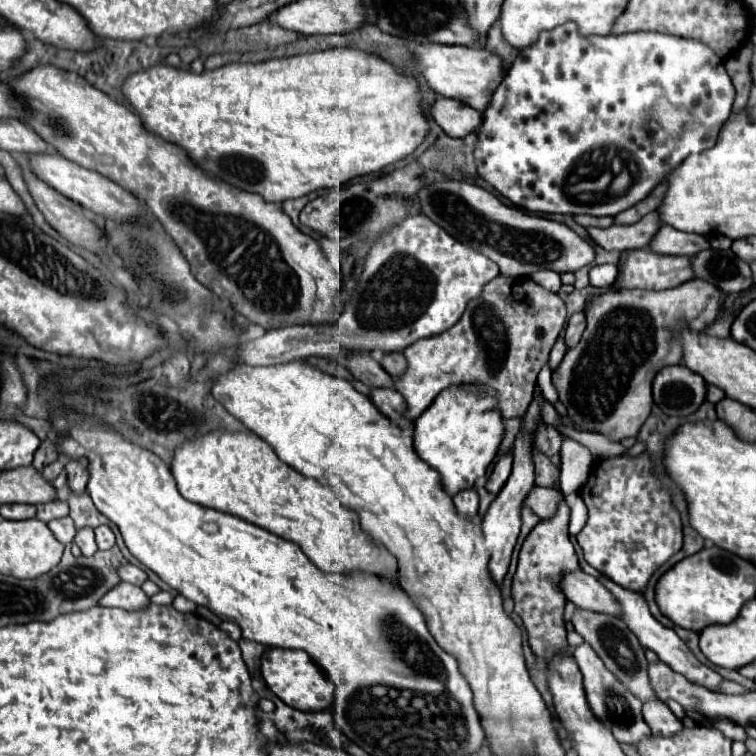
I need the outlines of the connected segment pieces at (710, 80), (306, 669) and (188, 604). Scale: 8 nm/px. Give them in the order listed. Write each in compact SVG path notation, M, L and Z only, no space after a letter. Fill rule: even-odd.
M564 23L552 31L544 31L536 43L532 43L530 47L522 49L516 57L516 61L512 63L512 67L508 69L506 77L502 79L502 83L498 85L498 89L492 95L490 107L484 111L484 123L482 123L482 131L478 133L478 143L476 143L476 165L478 165L478 173L480 177L484 177L496 191L500 191L504 197L508 197L514 205L524 207L532 213L568 213L568 215L578 215L578 213L588 213L588 215L618 215L624 209L630 209L632 205L636 205L638 201L642 201L666 175L670 175L688 155L692 153L700 153L708 147L712 147L716 143L718 131L724 125L724 121L730 117L732 111L732 103L734 103L734 85L724 69L722 59L716 57L714 51L710 51L710 47L706 47L700 41L694 39L684 39L684 37L674 37L674 35L664 35L664 33L626 33L626 35L608 35L608 37L600 37L600 35L580 35L576 23ZM658 95L666 95L668 99L674 99L674 105L684 105L690 107L690 111L694 111L694 115L698 115L698 123L702 123L702 127L696 127L694 131L690 131L690 135L682 137L682 147L678 147L678 139L670 139L670 135L648 117L648 109L650 103L654 103L654 99L658 99ZM610 145L612 145L612 157L620 157L632 177L630 187L622 193L612 193L608 191L614 179L614 173L610 173Z
M270 647L264 651L260 659L260 673L268 689L286 705L298 711L324 711L330 709L334 703L334 685L324 677L318 665L314 665L314 661L310 661L310 657L304 651Z
M178 594L173 603L173 607L183 613L194 613L197 609L197 605L192 601L182 597L182 595Z

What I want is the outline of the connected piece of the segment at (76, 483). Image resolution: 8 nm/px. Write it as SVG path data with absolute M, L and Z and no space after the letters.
M72 459L66 465L66 473L68 473L68 485L72 491L76 493L86 491L86 483L88 483L88 461L86 459Z

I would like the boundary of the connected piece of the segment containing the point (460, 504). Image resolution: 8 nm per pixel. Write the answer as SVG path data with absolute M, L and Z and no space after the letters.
M476 489L460 491L452 499L454 499L454 505L460 513L464 513L468 517L476 517L476 511L478 511L478 493L476 493Z

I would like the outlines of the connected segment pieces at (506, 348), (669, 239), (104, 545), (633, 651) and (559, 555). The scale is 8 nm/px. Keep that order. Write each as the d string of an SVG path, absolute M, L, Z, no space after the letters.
M498 275L490 283L484 285L484 291L478 299L470 301L462 319L450 327L450 331L444 331L442 335L418 339L410 347L406 347L404 355L408 361L408 369L402 377L394 379L396 391L402 393L402 397L408 403L406 417L418 419L424 409L430 407L430 403L436 399L436 395L450 387L450 385L462 385L462 383L474 383L474 385L488 385L498 391L498 409L502 417L522 417L526 413L526 407L532 401L536 377L540 369L548 363L548 353L552 345L556 343L562 327L566 323L566 305L560 299L558 293L546 291L532 279L516 279L508 275Z
M662 225L656 237L650 243L650 249L656 253L668 253L668 255L696 255L698 251L708 249L710 243L702 235L678 231L670 225Z
M100 525L94 531L96 531L98 549L110 549L110 547L114 547L114 533L110 531L108 525Z
M578 609L572 617L572 623L574 623L574 629L582 635L582 639L598 653L598 657L604 661L604 665L618 677L618 681L634 697L638 697L642 703L658 701L654 689L650 687L648 661L644 657L644 647L638 643L636 635L628 629L628 625L622 619L602 615L602 613L594 613L594 611L586 611L586 609Z
M562 501L558 507L556 517L548 521L540 521L538 527L534 527L518 557L518 569L514 573L512 581L512 597L514 597L514 611L522 617L524 627L528 631L528 643L536 657L542 657L544 661L550 661L556 653L568 653L570 645L566 641L566 627L564 627L564 605L566 595L560 587L562 577L570 571L580 569L578 557L574 551L574 545L568 539L568 515L570 509Z

